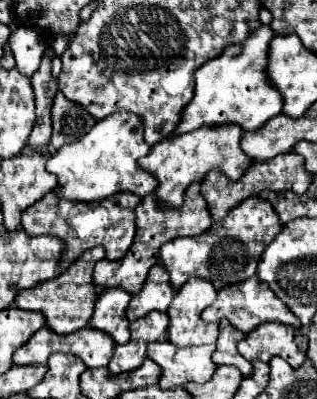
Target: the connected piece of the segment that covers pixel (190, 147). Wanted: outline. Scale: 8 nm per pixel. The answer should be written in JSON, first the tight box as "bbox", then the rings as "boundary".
{"bbox":[139,124,253,208],"boundary":[[[223,124],[217,128],[199,128],[187,134],[171,136],[151,148],[151,152],[139,160],[141,168],[153,172],[153,176],[159,180],[159,186],[155,188],[155,196],[161,204],[161,208],[179,208],[183,204],[185,190],[195,180],[203,180],[207,172],[213,168],[221,168],[227,178],[239,180],[253,164],[253,160],[241,150],[241,136],[243,130],[237,124]]]}

